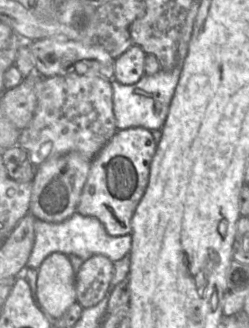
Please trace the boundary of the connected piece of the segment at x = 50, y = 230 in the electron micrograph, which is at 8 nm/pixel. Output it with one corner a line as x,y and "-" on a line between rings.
75,212
70,218
60,223
50,223
36,219
34,222
34,244
27,261
27,267
22,273
30,285
32,297
39,306
37,299
37,269
43,260
52,253
59,252
66,255
76,255
83,261
94,255
103,255
112,262
122,259
130,253
132,235
109,235
99,219
91,216
83,216

